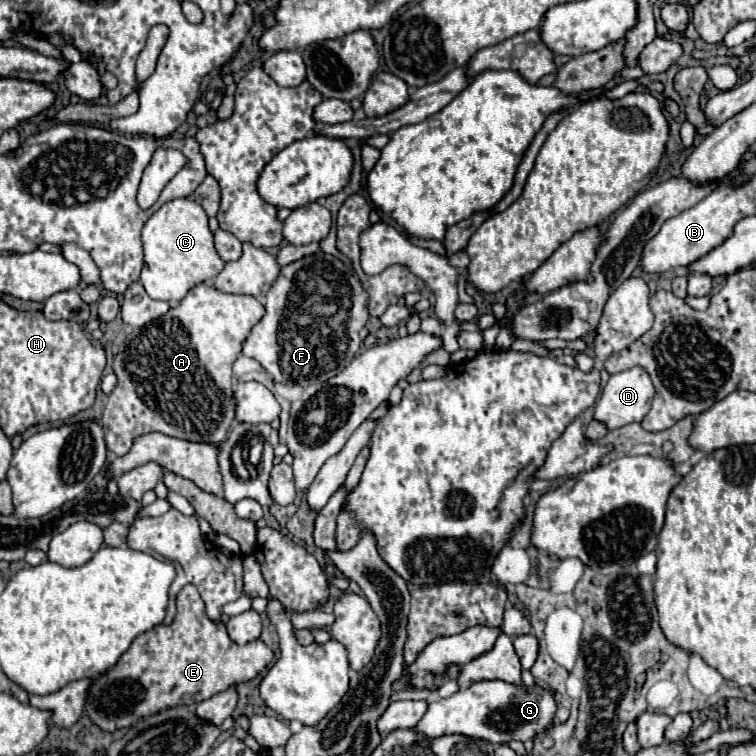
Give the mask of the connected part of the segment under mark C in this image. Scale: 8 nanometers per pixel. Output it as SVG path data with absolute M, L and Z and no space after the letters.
M189 197L167 201L149 217L143 227L143 249L145 265L141 271L141 285L149 297L161 301L181 301L191 287L197 283L211 283L225 267L225 261L213 245L207 213Z

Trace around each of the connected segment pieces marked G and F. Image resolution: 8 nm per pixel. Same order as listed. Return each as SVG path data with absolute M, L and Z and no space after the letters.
M479 681L469 689L457 691L447 699L429 703L427 713L417 723L415 731L435 739L443 735L467 735L473 739L485 739L491 743L507 743L511 739L527 741L539 731L553 723L555 699L549 691L541 687L515 687L505 681Z
M315 253L283 267L279 279L267 293L265 309L267 311L263 319L251 329L249 337L245 339L241 353L255 359L275 383L295 385L301 379L301 387L307 387L315 381L327 381L331 379L331 375L343 371L343 357L347 367L347 363L351 363L361 347L359 331L369 319L367 291L361 287L357 275L341 259L327 253Z

